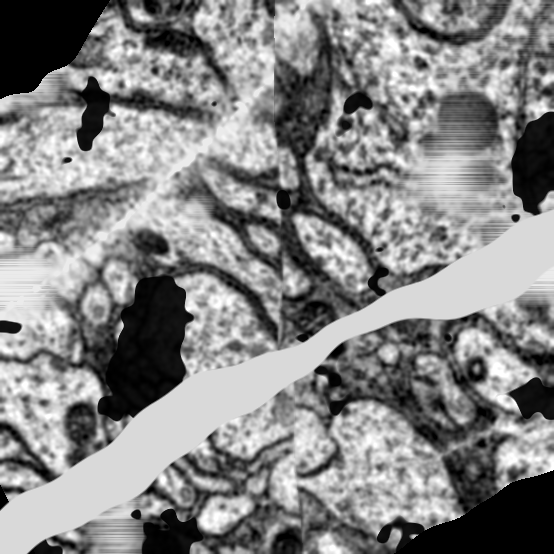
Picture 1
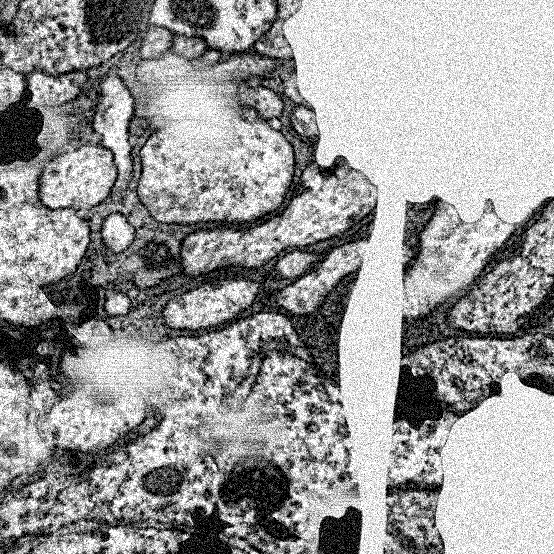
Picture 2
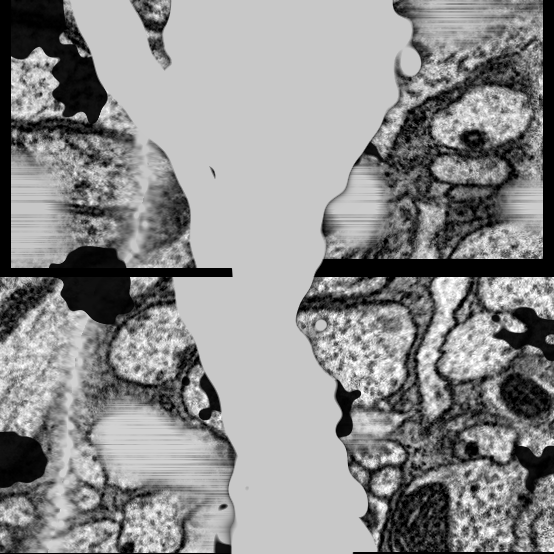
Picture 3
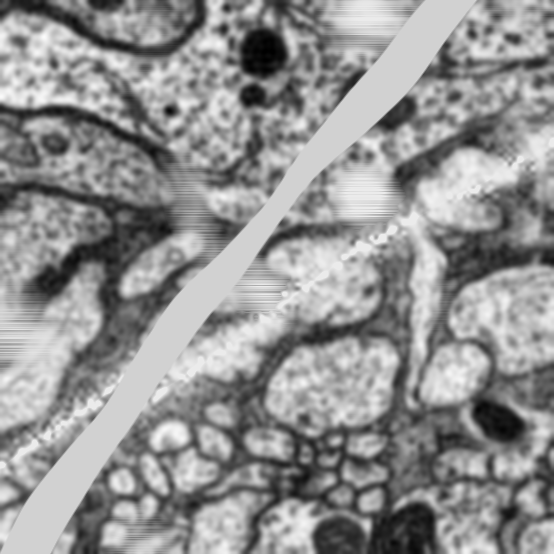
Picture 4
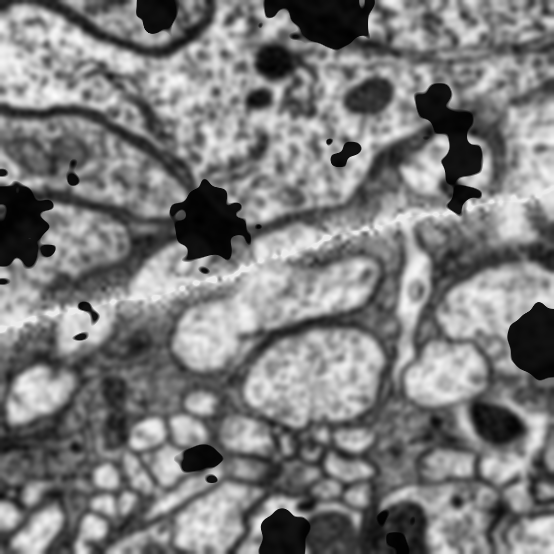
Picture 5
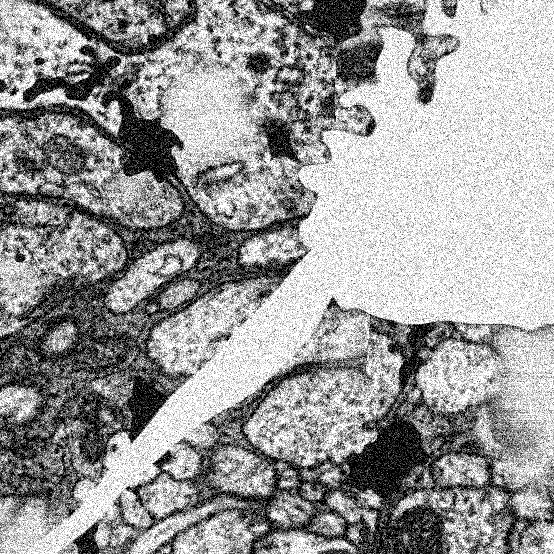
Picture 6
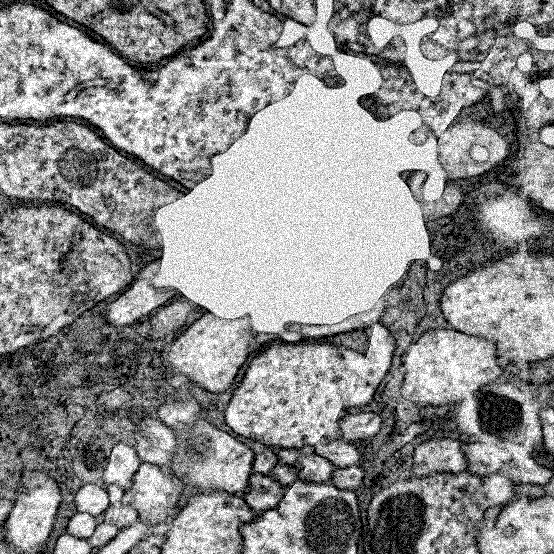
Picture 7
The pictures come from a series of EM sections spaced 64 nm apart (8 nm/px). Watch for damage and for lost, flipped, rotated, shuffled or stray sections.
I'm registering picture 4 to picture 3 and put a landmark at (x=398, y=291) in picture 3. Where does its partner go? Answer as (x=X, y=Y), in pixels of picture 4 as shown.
(x=381, y=320)

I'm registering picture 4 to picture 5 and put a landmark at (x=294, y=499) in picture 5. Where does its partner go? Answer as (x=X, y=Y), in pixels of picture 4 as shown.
(x=307, y=505)

